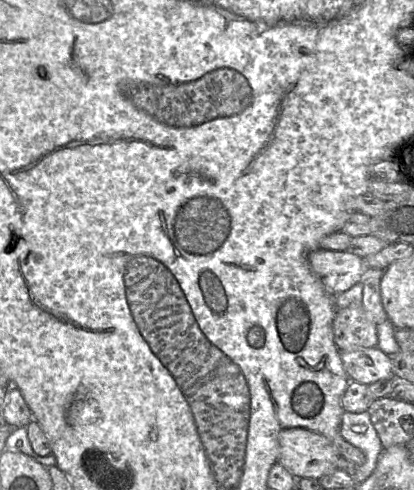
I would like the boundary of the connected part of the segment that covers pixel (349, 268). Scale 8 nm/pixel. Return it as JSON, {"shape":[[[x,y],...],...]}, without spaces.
{"shape":[[[318,248],[308,255],[311,270],[330,295],[338,295],[359,283],[367,266],[363,259],[347,251]]]}

